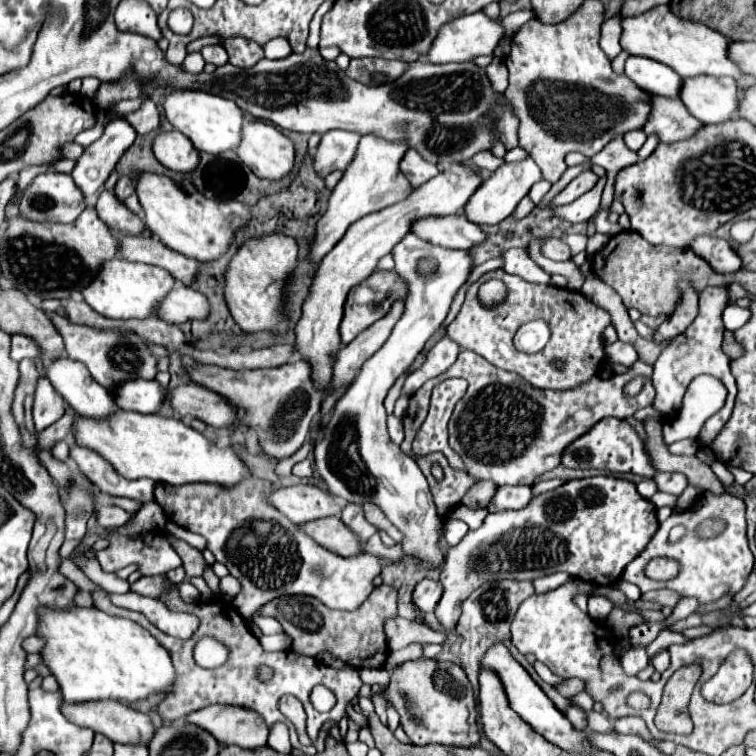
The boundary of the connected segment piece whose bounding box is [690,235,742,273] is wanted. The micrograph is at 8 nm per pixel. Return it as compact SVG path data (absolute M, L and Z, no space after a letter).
M704 235L704 237L694 239L694 243L690 247L702 259L706 259L710 263L710 267L718 273L732 273L732 271L738 271L742 267L740 257L730 249L728 241L724 241L724 239Z

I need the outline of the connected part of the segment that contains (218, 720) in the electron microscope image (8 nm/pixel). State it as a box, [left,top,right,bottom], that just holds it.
[184,705,268,749]

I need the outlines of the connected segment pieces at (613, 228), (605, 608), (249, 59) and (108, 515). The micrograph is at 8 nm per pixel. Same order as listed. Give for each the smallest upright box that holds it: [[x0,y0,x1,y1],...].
[[590,209,622,235],[588,597,612,621],[224,37,264,67],[96,505,130,529]]

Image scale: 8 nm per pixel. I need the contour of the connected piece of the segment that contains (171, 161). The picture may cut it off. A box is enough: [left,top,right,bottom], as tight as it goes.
[154,131,200,173]

